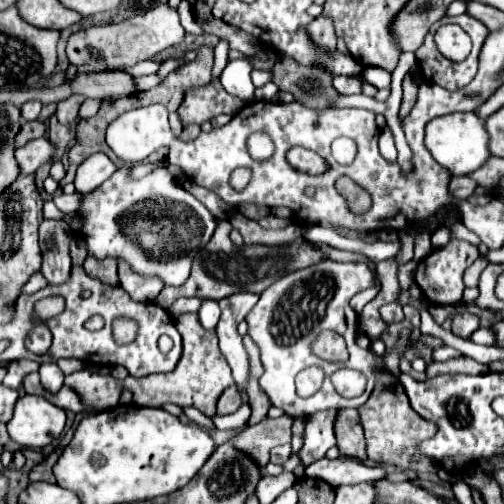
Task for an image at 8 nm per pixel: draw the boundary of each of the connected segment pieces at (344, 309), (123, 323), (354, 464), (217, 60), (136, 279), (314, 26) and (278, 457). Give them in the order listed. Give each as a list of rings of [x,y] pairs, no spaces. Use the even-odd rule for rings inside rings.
[[[322,260],[314,266],[308,266],[308,268],[282,276],[280,280],[276,280],[272,286],[268,286],[260,294],[260,300],[246,316],[246,322],[248,322],[248,336],[256,342],[256,346],[260,348],[260,354],[262,354],[264,374],[260,378],[260,386],[270,396],[272,406],[282,408],[286,414],[292,414],[294,418],[304,418],[318,410],[328,410],[328,408],[336,408],[336,410],[360,408],[368,400],[368,396],[378,380],[378,374],[388,372],[396,378],[400,376],[400,372],[392,372],[384,364],[382,356],[376,356],[370,350],[364,352],[356,344],[356,320],[354,320],[354,312],[350,310],[348,302],[354,294],[358,294],[360,290],[366,290],[372,284],[374,284],[374,276],[366,264]],[[322,330],[334,330],[334,332],[340,332],[340,336],[344,336],[348,352],[350,352],[350,358],[346,362],[342,362],[342,364],[326,362],[310,352],[310,342]],[[308,366],[320,366],[324,370],[326,378],[324,378],[324,388],[320,392],[316,392],[314,396],[310,396],[308,400],[304,400],[296,394],[294,378],[300,370],[304,370]],[[338,368],[358,368],[360,372],[366,374],[368,386],[366,386],[366,392],[362,396],[358,396],[358,400],[342,398],[336,392],[336,388],[332,386],[330,376]]]
[[[116,320],[114,322],[114,336],[116,336],[118,344],[132,342],[134,334],[136,334],[136,324],[132,320]]]
[[[340,456],[336,460],[320,458],[318,462],[306,466],[304,474],[308,478],[320,478],[320,480],[328,482],[330,486],[338,488],[342,484],[360,484],[360,482],[382,480],[386,476],[386,470],[382,466],[366,466],[356,458]]]
[[[220,40],[218,46],[214,48],[214,66],[212,66],[212,78],[214,80],[222,74],[226,64],[228,64],[228,44],[224,40]]]
[[[118,262],[120,286],[130,294],[136,302],[154,302],[164,284],[158,278],[142,278],[128,268],[126,262]]]
[[[314,18],[314,22],[308,26],[308,34],[314,42],[318,42],[322,48],[334,48],[336,46],[336,32],[334,22],[330,18]]]
[[[290,444],[278,446],[278,448],[272,448],[272,452],[270,452],[270,462],[274,462],[274,464],[284,464],[284,462],[288,460],[288,456],[290,456]]]

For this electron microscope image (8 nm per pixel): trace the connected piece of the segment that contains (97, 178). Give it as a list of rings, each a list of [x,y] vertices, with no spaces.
[[[106,154],[88,156],[76,170],[76,178],[74,178],[76,192],[88,194],[88,192],[96,190],[102,182],[106,182],[114,174],[114,170],[116,170],[116,166]]]

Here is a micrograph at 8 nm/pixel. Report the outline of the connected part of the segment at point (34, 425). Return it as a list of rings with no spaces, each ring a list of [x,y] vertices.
[[[26,394],[18,398],[14,416],[8,422],[8,434],[26,448],[44,448],[56,440],[66,424],[66,412],[42,396]]]

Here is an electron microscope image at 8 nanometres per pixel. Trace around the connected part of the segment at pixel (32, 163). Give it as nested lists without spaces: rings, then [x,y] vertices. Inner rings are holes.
[[[46,138],[31,140],[24,146],[16,149],[15,158],[20,164],[22,174],[34,174],[40,166],[52,162],[55,147]]]

